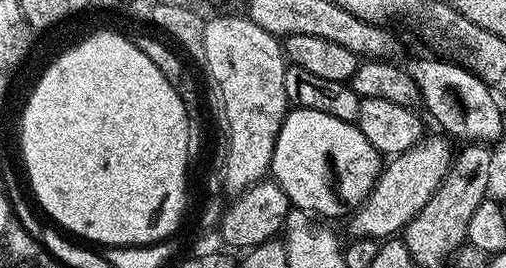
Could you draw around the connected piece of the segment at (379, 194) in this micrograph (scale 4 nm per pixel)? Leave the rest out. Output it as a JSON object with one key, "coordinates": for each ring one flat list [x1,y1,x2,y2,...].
{"coordinates":[[423,137,408,152,395,154,383,165,372,192,364,199,362,205,349,215,350,230,355,239,366,240,366,237,385,240,401,235,410,221,440,188,449,172,455,151,450,150,451,139]]}

